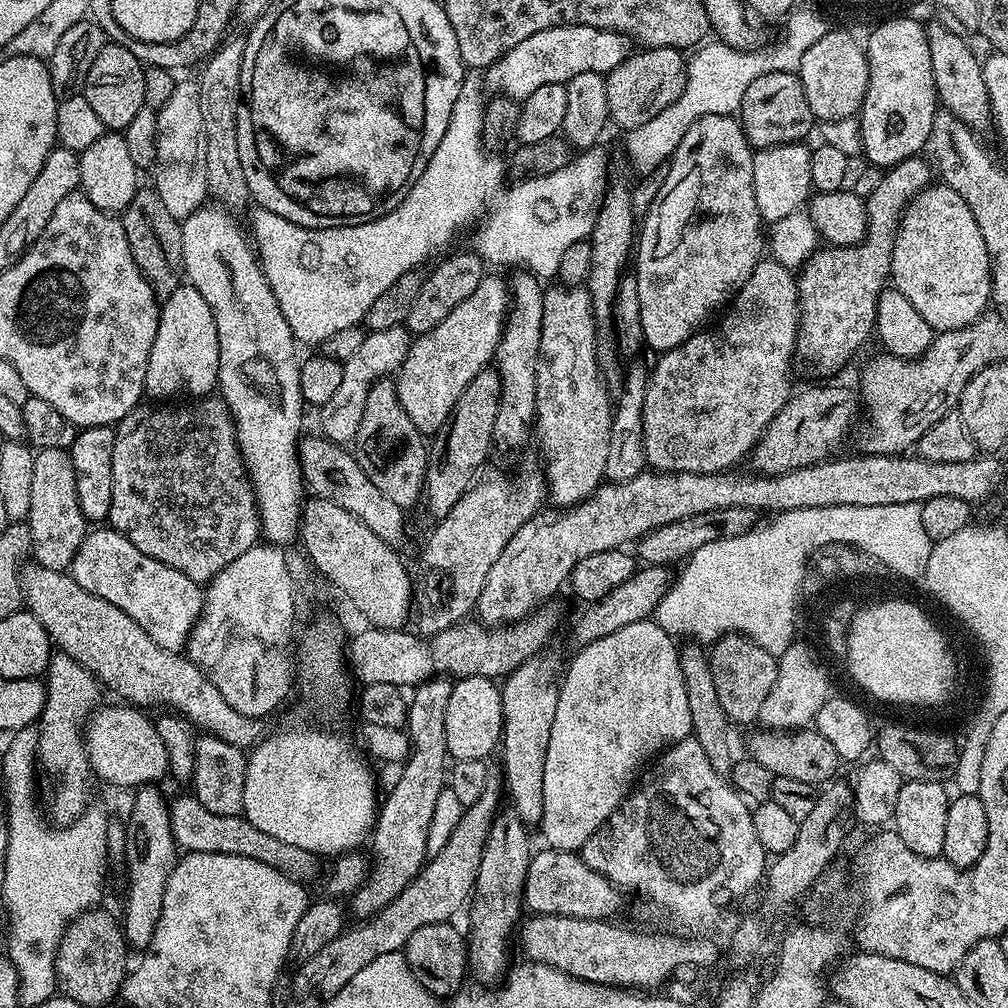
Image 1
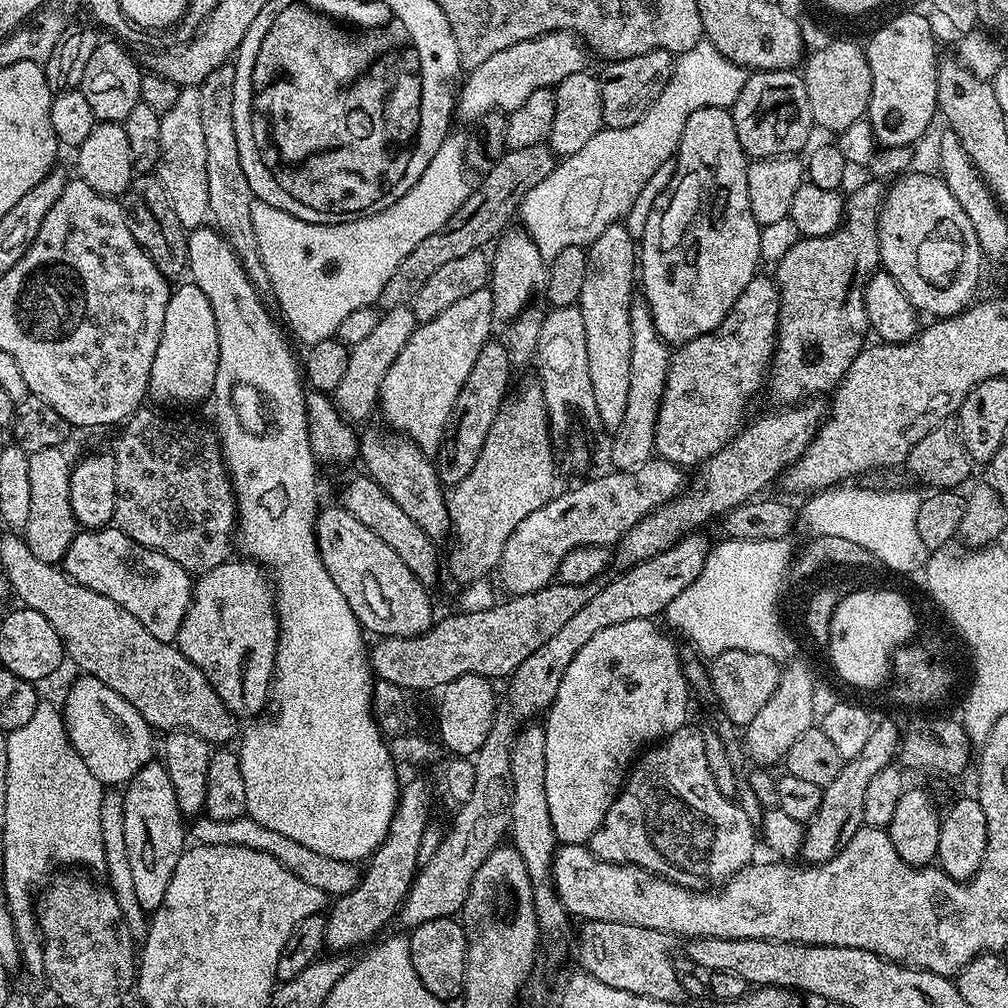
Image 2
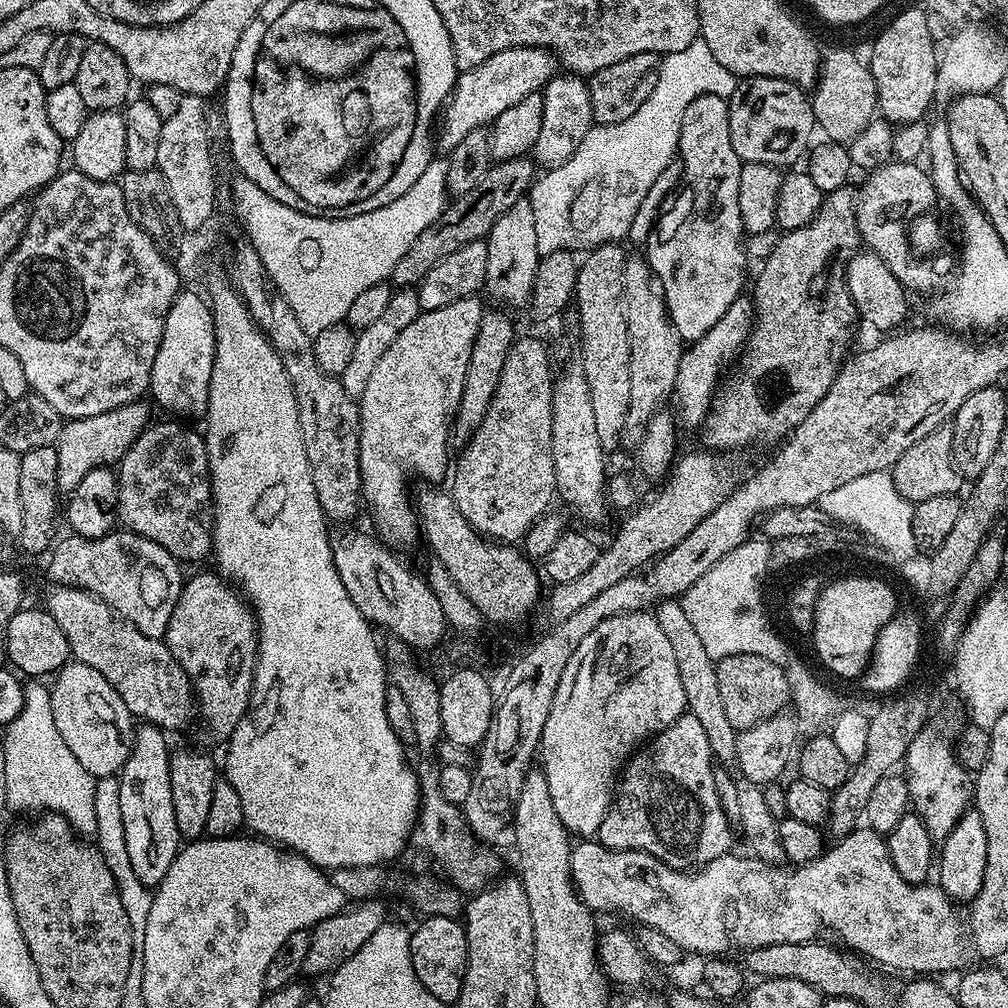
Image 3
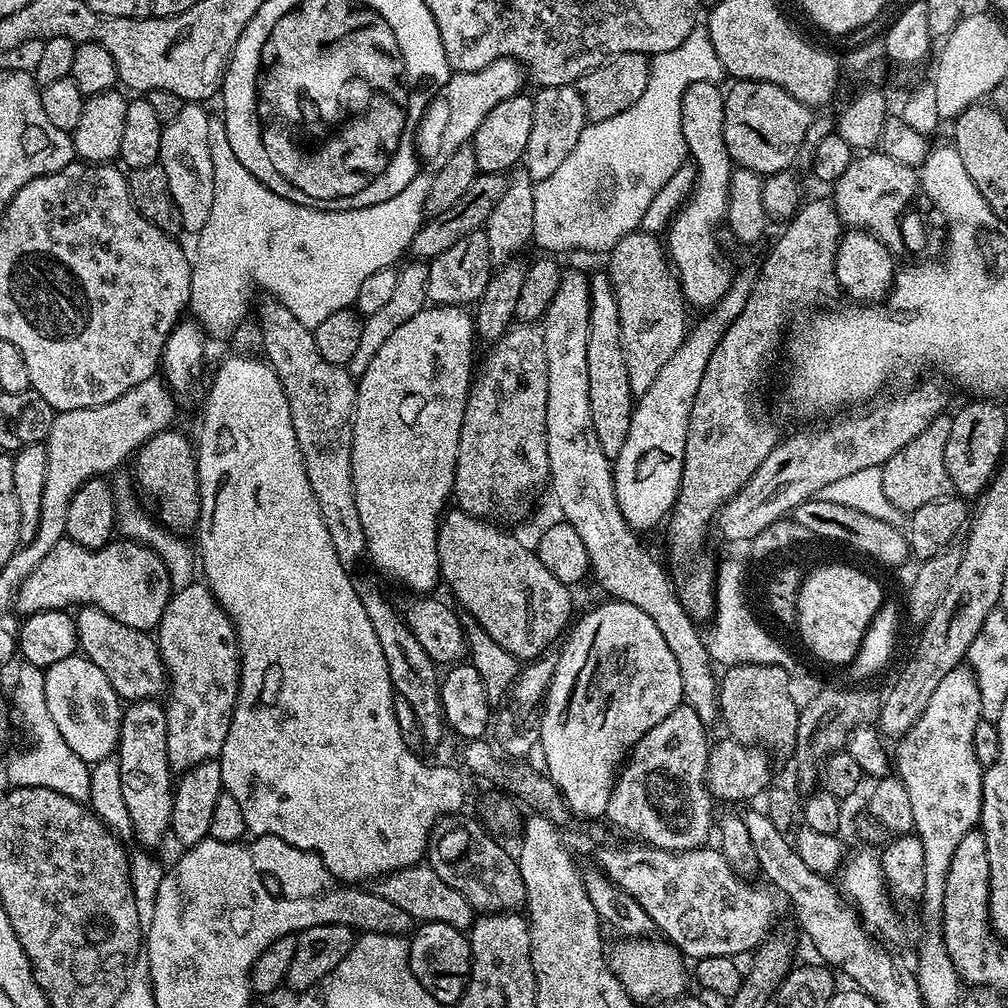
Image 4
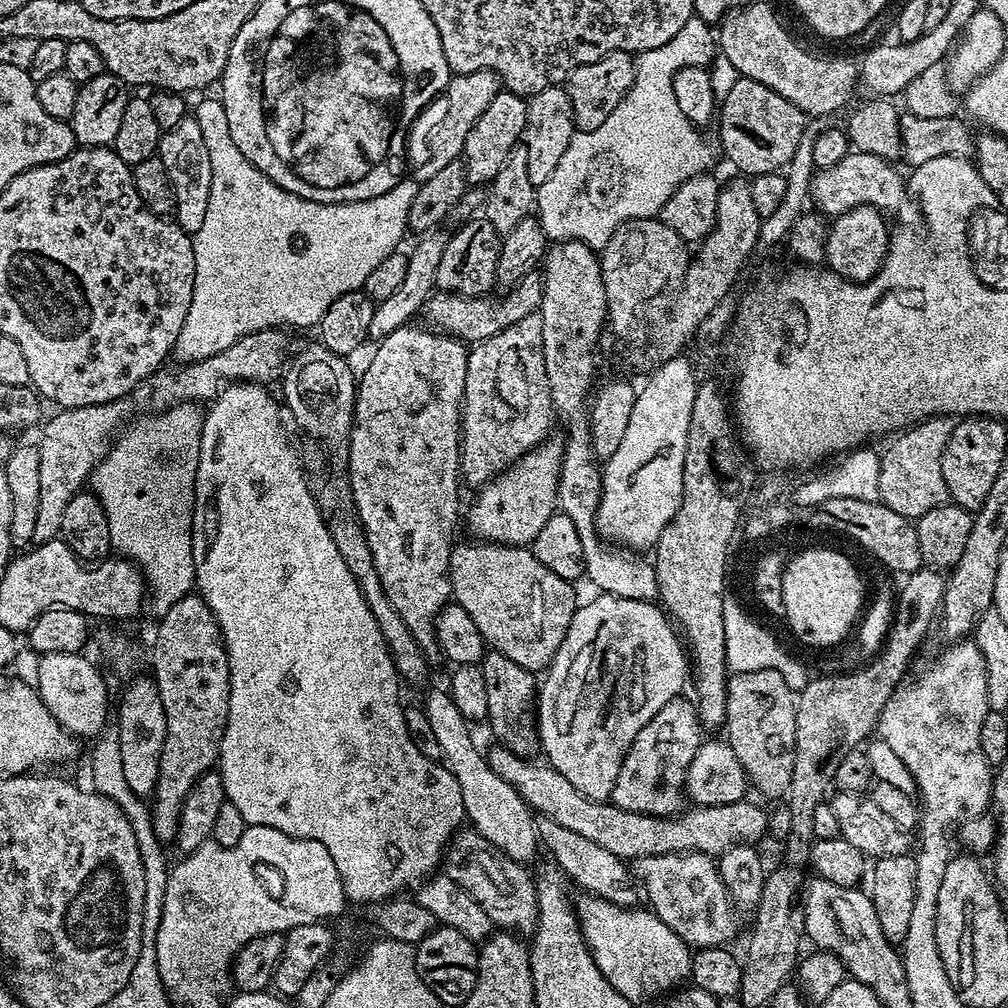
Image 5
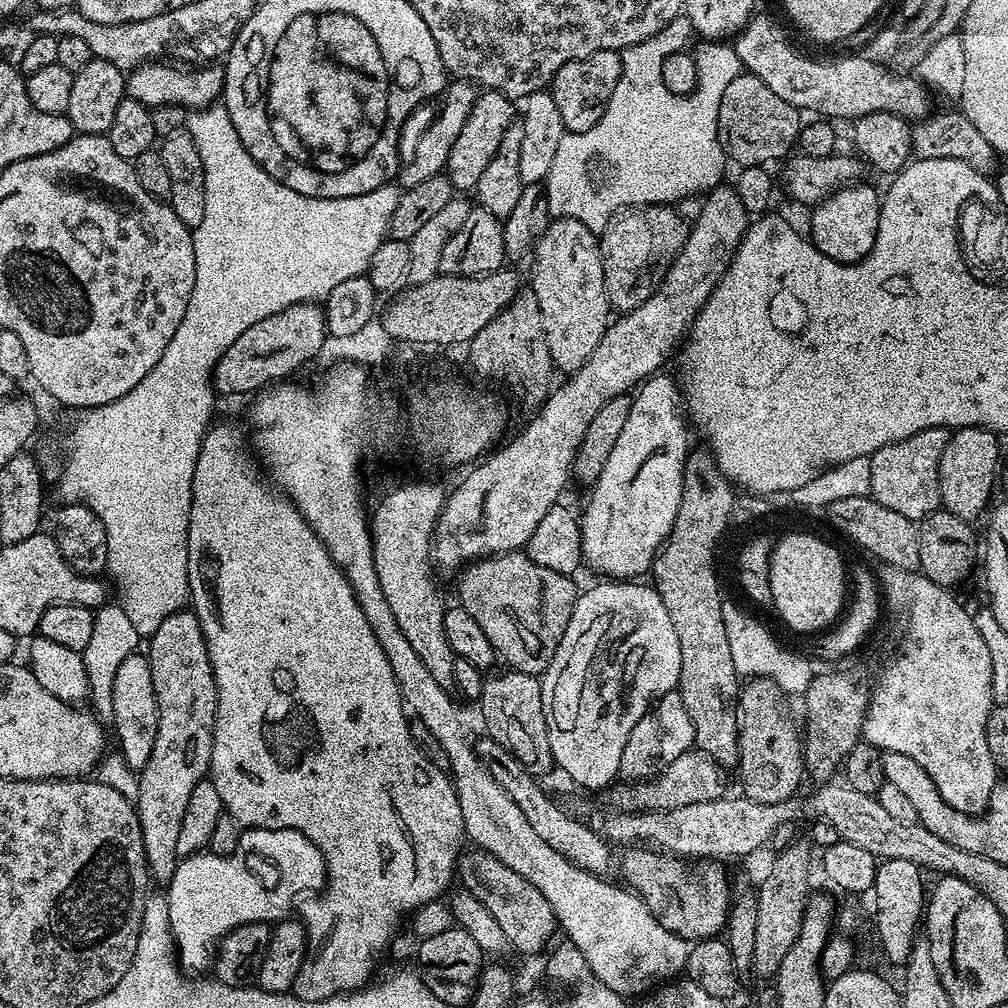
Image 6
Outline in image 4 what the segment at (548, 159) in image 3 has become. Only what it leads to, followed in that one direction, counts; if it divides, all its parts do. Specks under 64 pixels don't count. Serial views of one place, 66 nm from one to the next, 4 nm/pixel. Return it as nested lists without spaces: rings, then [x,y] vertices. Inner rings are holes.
[[[571,84],[540,88],[532,96],[534,102],[534,127],[530,129],[530,142],[526,142],[522,167],[534,182],[550,178],[562,161],[569,156],[570,150],[578,143],[586,123],[580,92]]]

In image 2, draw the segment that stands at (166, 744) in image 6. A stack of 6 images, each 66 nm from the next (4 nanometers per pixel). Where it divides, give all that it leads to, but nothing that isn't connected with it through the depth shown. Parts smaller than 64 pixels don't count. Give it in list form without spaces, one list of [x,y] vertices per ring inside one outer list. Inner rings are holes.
[[[229,558],[225,564],[195,577],[192,601],[174,644],[206,676],[232,715],[256,718],[270,700],[280,622],[276,618],[274,584],[269,573],[247,558],[236,559]]]

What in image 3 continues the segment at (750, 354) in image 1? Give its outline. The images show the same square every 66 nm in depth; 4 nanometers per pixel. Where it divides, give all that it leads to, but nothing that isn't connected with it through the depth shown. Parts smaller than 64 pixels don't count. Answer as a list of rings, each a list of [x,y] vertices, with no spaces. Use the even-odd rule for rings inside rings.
[[[742,294],[733,302],[730,310],[726,310],[726,314],[722,314],[722,318],[718,318],[718,322],[714,322],[714,326],[709,332],[702,334],[702,338],[691,341],[685,347],[678,362],[678,374],[674,389],[677,408],[675,411],[678,413],[679,423],[683,427],[685,424],[692,430],[699,429],[708,416],[708,410],[712,406],[712,398],[716,395],[718,385],[725,375],[724,367],[731,360],[733,363],[739,357],[744,345],[748,343],[748,335],[752,333],[754,323],[753,312],[754,305],[751,299]],[[678,411],[680,411],[680,416]]]

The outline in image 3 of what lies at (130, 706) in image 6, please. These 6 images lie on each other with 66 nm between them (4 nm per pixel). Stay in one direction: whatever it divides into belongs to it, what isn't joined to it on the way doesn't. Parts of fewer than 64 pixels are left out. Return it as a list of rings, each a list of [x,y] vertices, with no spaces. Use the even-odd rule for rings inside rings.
[[[141,723],[132,737],[130,758],[126,758],[118,773],[118,799],[122,827],[126,829],[126,854],[130,854],[134,874],[149,886],[160,884],[162,878],[166,878],[170,862],[174,862],[182,847],[178,822],[174,822],[174,798],[170,798],[170,747],[164,737],[166,732],[163,728]]]

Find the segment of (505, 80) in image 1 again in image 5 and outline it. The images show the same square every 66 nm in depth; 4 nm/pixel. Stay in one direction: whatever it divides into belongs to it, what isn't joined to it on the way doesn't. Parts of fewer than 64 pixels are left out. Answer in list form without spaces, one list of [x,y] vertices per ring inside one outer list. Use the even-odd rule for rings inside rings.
[[[494,72],[456,74],[449,79],[446,89],[448,101],[444,104],[444,113],[441,114],[440,121],[433,126],[432,133],[428,136],[428,157],[417,166],[414,173],[417,185],[426,183],[430,178],[434,178],[434,174],[438,174],[438,170],[443,170],[445,166],[450,166],[450,162],[463,157],[466,134],[470,134],[470,126],[478,122],[482,110],[486,110],[486,106],[494,102],[501,88],[501,81]]]

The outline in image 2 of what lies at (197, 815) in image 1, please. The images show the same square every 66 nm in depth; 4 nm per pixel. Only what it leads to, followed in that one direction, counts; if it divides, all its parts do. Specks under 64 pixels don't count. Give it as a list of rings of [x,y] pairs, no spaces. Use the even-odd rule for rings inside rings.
[[[247,814],[230,822],[218,822],[214,818],[201,815],[191,821],[190,836],[195,843],[206,846],[246,846],[246,850],[262,850],[262,854],[270,854],[270,858],[278,858],[278,862],[282,862],[286,870],[298,874],[298,878],[302,878],[310,886],[318,886],[318,890],[322,890],[328,898],[339,898],[350,894],[350,890],[359,886],[362,877],[359,863],[326,858],[326,854],[318,854],[310,850],[310,846],[302,846],[294,842],[294,838],[286,838],[286,834],[278,834],[278,830],[266,830],[262,822],[252,819]]]

